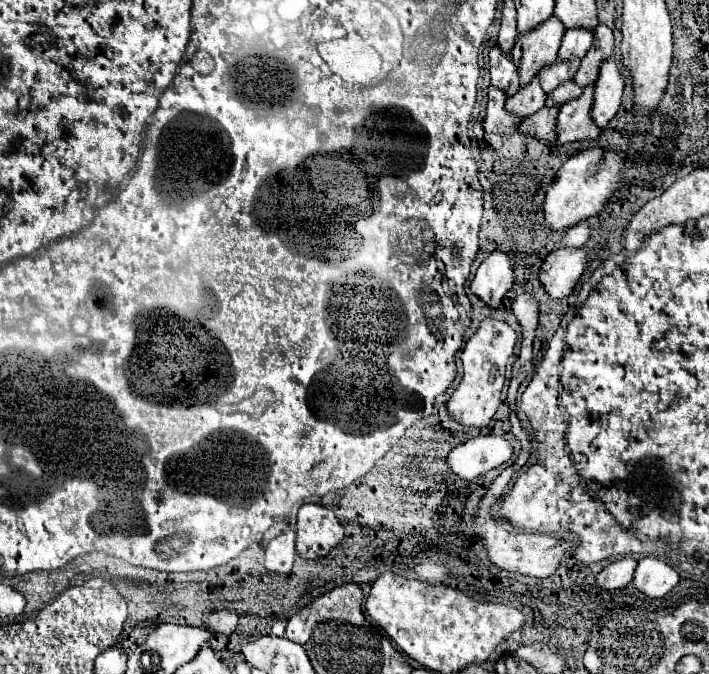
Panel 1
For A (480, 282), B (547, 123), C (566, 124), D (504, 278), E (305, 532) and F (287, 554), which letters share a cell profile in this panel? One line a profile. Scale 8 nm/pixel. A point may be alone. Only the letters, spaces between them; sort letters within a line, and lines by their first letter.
A D
B
C
E
F

